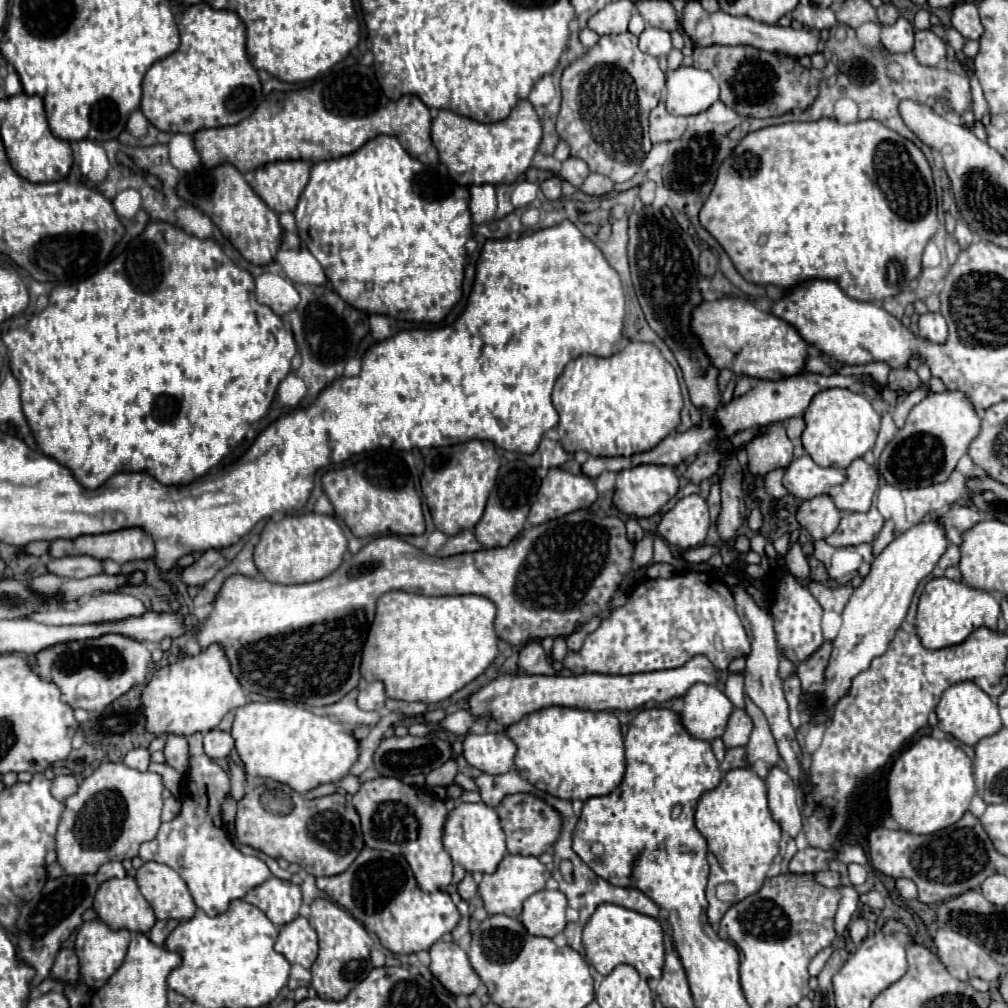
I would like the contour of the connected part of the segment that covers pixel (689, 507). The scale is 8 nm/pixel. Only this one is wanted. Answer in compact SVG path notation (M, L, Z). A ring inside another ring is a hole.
M701 495L681 497L663 517L657 533L679 549L693 549L705 543L711 519L707 501Z

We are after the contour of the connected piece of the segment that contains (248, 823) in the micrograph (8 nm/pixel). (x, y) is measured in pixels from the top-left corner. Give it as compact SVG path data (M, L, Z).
M267 783L251 789L241 801L237 809L237 839L243 845L261 849L269 857L285 859L289 863L297 863L313 877L329 877L343 873L365 847L359 815L345 799L345 795L333 793L317 799L305 799L295 791L287 791L293 799L293 811L289 815L273 815L263 809L261 793L265 789L287 789L281 783Z

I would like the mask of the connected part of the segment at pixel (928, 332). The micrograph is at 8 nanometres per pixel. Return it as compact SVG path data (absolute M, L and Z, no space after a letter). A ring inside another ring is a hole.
M925 313L919 317L919 335L933 341L933 343L945 343L947 339L947 323L941 313Z

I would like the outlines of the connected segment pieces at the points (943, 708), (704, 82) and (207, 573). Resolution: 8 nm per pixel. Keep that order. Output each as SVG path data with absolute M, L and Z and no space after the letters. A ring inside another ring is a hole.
M965 681L965 683L957 683L951 685L943 695L941 701L937 703L937 717L939 717L939 729L947 735L953 735L955 739L959 739L961 743L973 747L977 745L979 739L991 737L1001 729L1001 717L999 717L999 707L997 703L985 693L981 691L975 683Z
M685 67L667 75L667 111L671 115L697 115L719 99L719 85L709 71Z
M211 549L207 553L203 553L201 559L195 561L191 567L183 569L181 581L183 581L183 585L197 585L197 587L201 587L225 565L227 565L227 561L221 555L221 551L213 551ZM219 561L221 561L221 565L219 565Z

